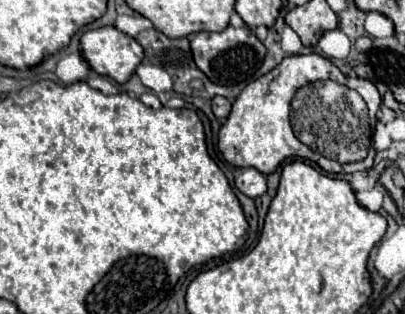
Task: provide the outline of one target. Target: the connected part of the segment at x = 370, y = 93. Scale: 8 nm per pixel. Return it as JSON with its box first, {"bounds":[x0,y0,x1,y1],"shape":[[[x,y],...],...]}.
{"bounds":[342,76,382,128],"shape":[[[346,76],[342,82],[344,82],[344,84],[348,84],[348,88],[352,88],[352,90],[360,92],[360,96],[364,98],[364,102],[368,104],[370,126],[371,128],[374,128],[378,120],[378,108],[380,108],[382,104],[382,98],[380,98],[380,94],[378,94],[376,86],[374,86],[374,84],[370,84],[368,80],[364,80],[364,78],[348,78],[348,76]]]}

